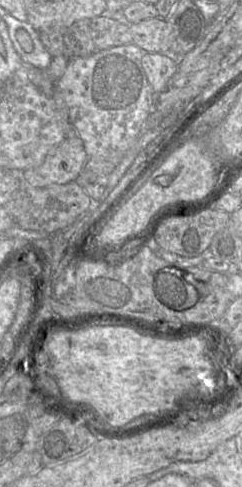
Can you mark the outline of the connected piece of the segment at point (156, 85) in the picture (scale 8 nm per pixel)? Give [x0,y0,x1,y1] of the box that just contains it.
[141,53,178,96]

